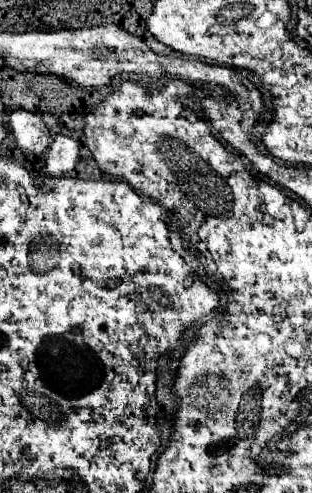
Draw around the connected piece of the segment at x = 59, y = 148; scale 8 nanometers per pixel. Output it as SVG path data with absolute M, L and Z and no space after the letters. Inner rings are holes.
M55 136L53 144L49 146L45 154L45 170L49 176L65 176L65 172L71 172L77 164L79 156L79 142L67 136Z

